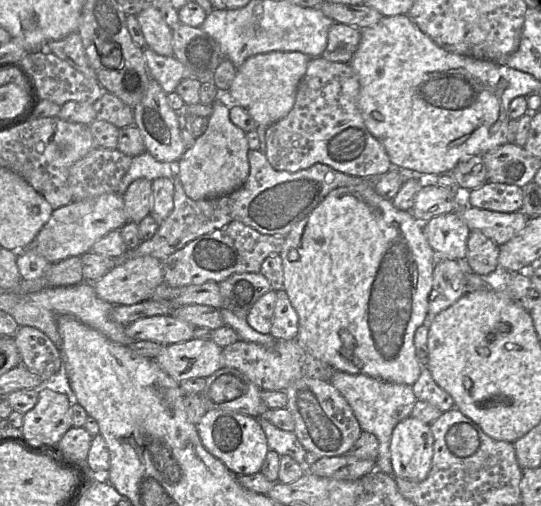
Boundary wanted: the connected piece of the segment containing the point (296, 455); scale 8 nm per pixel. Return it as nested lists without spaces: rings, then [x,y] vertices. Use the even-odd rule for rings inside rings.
[[[258,418],[258,422],[267,437],[270,450],[276,451],[280,456],[290,456],[307,470],[305,463],[307,451],[294,432],[281,430],[264,418]]]

